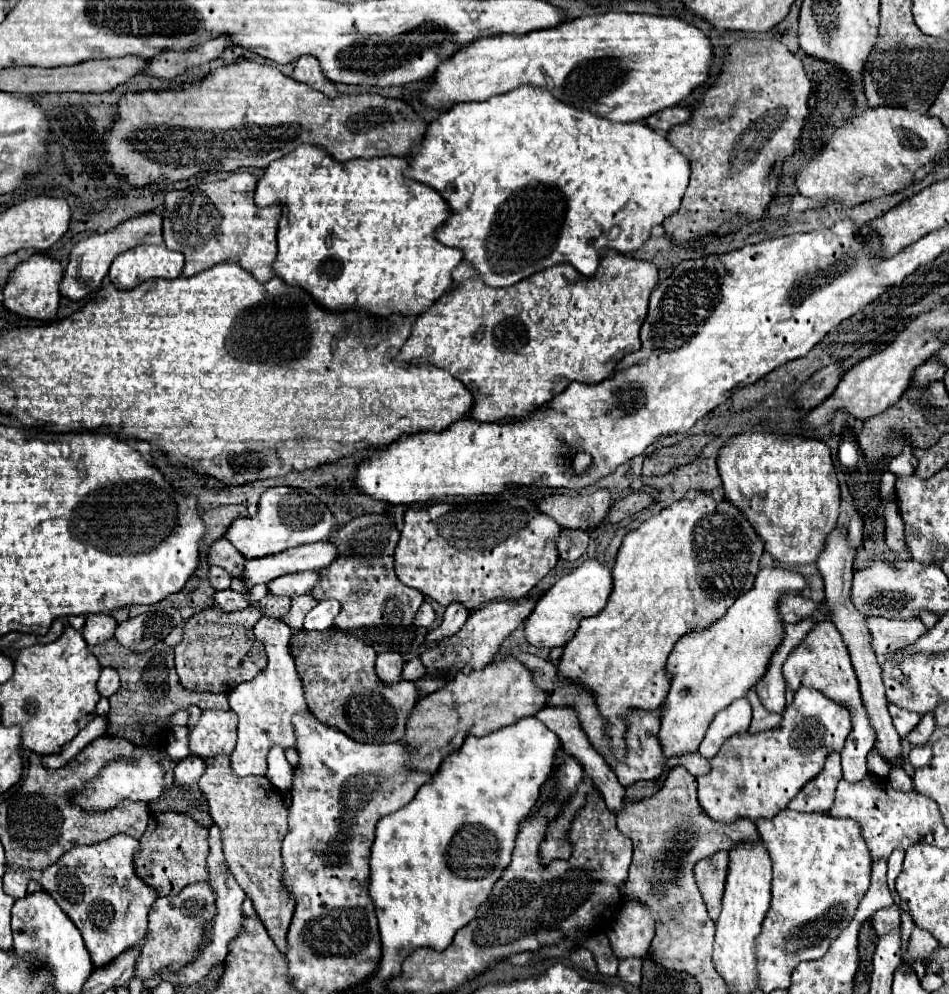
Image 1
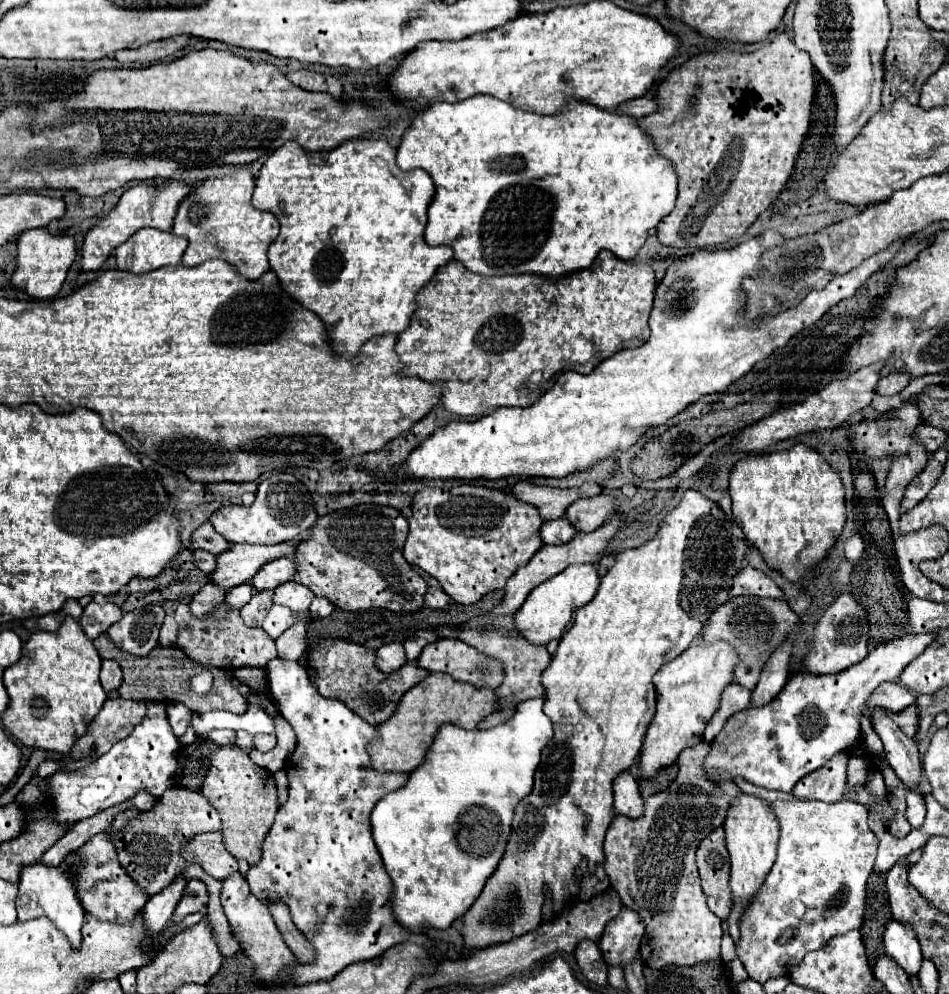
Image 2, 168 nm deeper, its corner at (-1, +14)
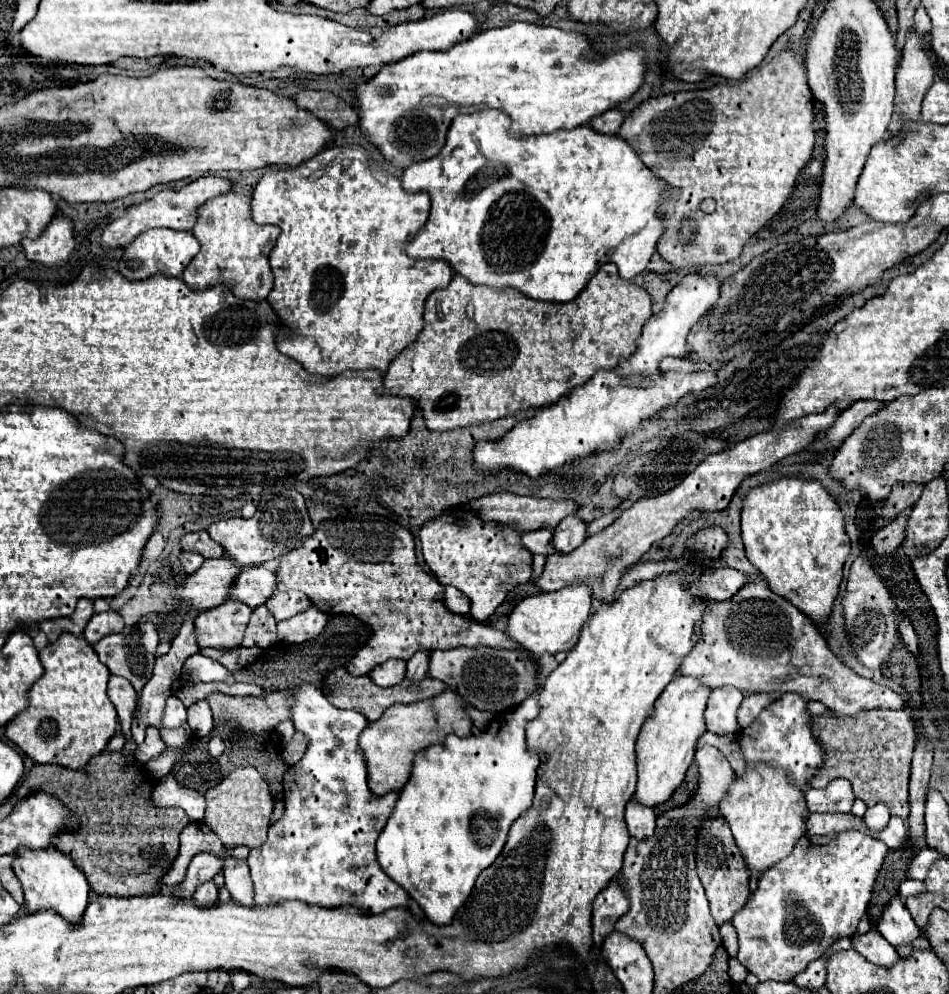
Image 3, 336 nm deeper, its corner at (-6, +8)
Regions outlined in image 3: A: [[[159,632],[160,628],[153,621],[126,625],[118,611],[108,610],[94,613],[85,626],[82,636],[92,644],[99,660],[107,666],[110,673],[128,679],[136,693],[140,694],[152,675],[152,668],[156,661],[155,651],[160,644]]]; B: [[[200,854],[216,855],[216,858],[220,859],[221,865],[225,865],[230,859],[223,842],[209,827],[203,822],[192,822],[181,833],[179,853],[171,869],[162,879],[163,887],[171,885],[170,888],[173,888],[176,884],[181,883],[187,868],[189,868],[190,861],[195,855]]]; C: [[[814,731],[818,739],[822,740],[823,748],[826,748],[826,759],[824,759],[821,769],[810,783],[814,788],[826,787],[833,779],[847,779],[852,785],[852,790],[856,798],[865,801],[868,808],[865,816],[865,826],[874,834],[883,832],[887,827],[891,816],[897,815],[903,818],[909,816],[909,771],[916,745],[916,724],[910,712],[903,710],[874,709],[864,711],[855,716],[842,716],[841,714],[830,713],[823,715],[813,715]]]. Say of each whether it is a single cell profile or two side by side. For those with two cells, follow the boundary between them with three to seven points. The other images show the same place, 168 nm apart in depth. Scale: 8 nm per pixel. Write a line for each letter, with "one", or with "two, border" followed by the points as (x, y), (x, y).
A: two, border (126, 625), (121, 630), (107, 634), (91, 643)
B: one
C: two, border (868, 806), (880, 800), (888, 807), (892, 815)

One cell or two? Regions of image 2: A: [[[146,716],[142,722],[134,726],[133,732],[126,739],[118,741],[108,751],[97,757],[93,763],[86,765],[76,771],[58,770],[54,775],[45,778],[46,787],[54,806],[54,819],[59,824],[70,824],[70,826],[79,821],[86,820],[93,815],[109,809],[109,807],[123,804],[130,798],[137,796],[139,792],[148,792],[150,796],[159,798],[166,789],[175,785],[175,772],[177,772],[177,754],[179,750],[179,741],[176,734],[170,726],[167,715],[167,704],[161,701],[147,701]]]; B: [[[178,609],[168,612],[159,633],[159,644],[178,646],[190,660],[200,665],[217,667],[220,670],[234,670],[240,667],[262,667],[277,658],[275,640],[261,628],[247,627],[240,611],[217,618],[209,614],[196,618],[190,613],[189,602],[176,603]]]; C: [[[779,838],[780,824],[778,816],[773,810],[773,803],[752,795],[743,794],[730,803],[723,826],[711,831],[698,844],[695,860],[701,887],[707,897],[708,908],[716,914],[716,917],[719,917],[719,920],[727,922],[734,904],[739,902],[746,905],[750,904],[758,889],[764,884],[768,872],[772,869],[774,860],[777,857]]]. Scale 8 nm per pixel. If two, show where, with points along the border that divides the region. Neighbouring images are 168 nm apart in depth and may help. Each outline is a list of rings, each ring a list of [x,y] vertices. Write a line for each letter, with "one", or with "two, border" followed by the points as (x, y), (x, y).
A: one
B: two, border (173, 613), (172, 615), (178, 625), (176, 645)
C: two, border (723, 826), (724, 840), (729, 856), (730, 871), (728, 881), (733, 904)

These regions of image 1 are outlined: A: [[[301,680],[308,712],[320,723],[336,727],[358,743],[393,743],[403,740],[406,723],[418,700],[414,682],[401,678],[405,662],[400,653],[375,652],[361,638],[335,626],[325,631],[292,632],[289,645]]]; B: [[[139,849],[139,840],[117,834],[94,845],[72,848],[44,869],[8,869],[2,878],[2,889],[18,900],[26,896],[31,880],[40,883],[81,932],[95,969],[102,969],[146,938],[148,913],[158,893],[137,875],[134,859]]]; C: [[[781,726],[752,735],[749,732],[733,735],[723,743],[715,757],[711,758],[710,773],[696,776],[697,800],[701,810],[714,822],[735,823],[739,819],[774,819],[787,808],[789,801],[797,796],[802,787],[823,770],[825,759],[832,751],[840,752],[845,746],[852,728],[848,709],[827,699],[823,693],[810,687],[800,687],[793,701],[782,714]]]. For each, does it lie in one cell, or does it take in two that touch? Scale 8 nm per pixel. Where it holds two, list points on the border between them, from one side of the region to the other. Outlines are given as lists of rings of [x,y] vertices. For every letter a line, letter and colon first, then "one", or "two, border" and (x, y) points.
A: two, border (377, 654), (374, 663), (374, 673), (376, 676), (387, 684), (401, 680)
B: one
C: one

